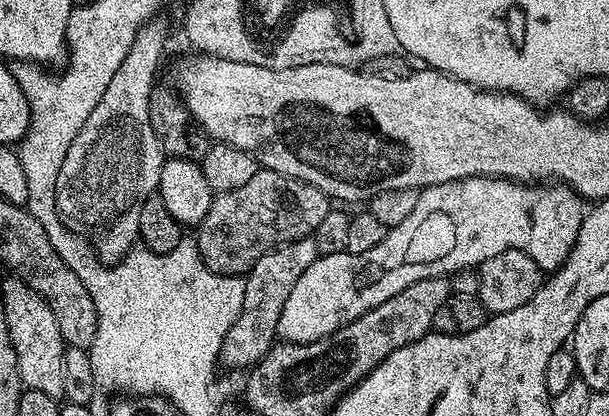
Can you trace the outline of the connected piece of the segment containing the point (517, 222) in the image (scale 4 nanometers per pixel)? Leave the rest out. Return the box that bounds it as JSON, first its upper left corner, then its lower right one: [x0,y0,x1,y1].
[277,177,585,343]

